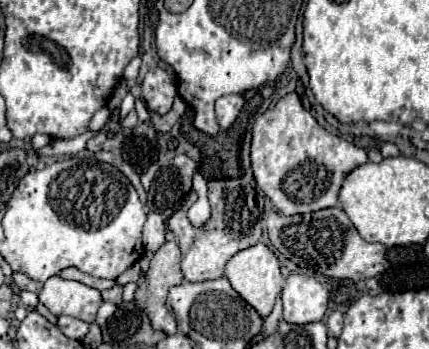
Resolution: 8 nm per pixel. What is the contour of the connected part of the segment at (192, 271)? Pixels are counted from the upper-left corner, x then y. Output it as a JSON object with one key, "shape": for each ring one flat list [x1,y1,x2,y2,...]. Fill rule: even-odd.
{"shape":[[243,179,211,181,209,183,209,201,211,201,213,215,209,219,207,229,199,229,195,233,193,225,187,221,187,215,185,215,195,199,197,199,197,195,191,191,187,201,183,203,183,207,169,219,169,229,175,233,175,237,179,237,179,243,183,249,181,271,183,271,185,279,187,281,211,281,211,279,223,277,225,263,237,253,237,249,241,251,241,249,253,247,261,239,261,211,255,201,255,189,249,183,245,183]]}

